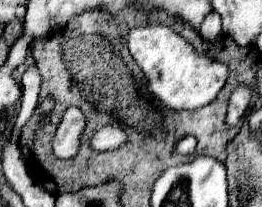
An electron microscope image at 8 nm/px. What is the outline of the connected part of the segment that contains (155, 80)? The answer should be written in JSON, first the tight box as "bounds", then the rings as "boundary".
{"bounds":[127,25,229,109],"boundary":[[[167,25],[133,27],[127,39],[129,51],[147,77],[149,91],[171,109],[199,109],[211,103],[223,88],[229,75],[227,66],[203,53],[196,52]]]}

